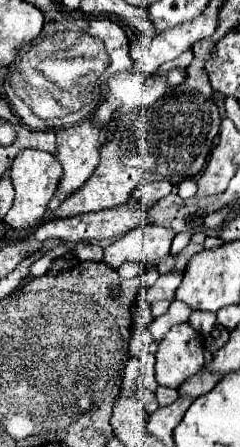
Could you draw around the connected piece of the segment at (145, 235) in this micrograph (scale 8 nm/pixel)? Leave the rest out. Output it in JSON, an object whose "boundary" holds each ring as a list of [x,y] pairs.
{"boundary":[[[145,223],[145,225],[129,231],[127,235],[123,235],[111,247],[107,247],[103,263],[107,263],[109,267],[119,267],[125,261],[145,263],[141,277],[143,277],[145,285],[151,287],[159,279],[155,265],[159,259],[169,255],[171,241],[175,235],[177,233],[169,227]]]}

